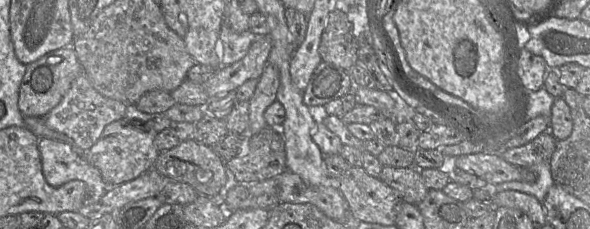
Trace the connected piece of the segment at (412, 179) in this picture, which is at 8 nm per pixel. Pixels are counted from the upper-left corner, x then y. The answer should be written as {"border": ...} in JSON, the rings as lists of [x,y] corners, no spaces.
{"border":[[[384,166],[379,178],[395,189],[402,201],[413,205],[418,205],[428,192],[422,181],[420,170],[414,166],[408,168]]]}

